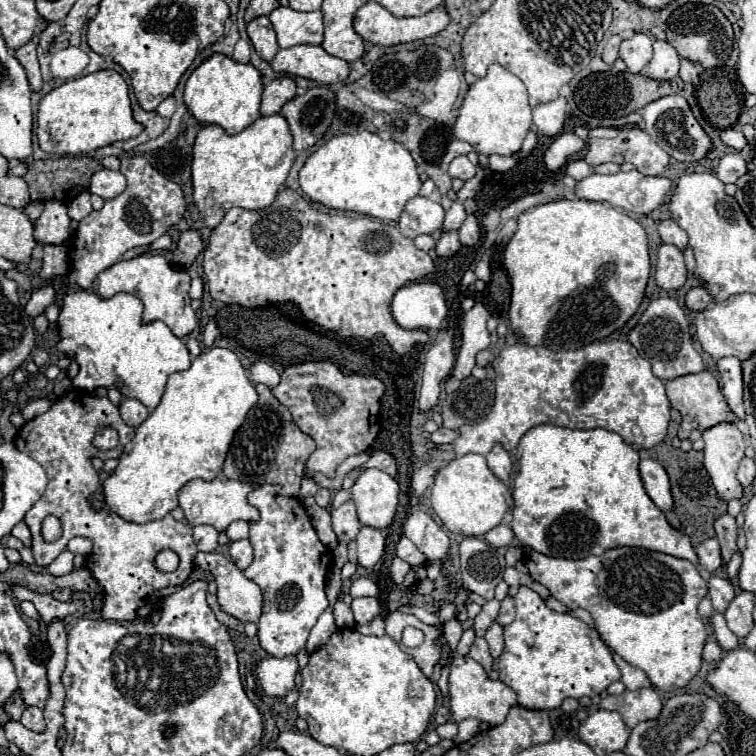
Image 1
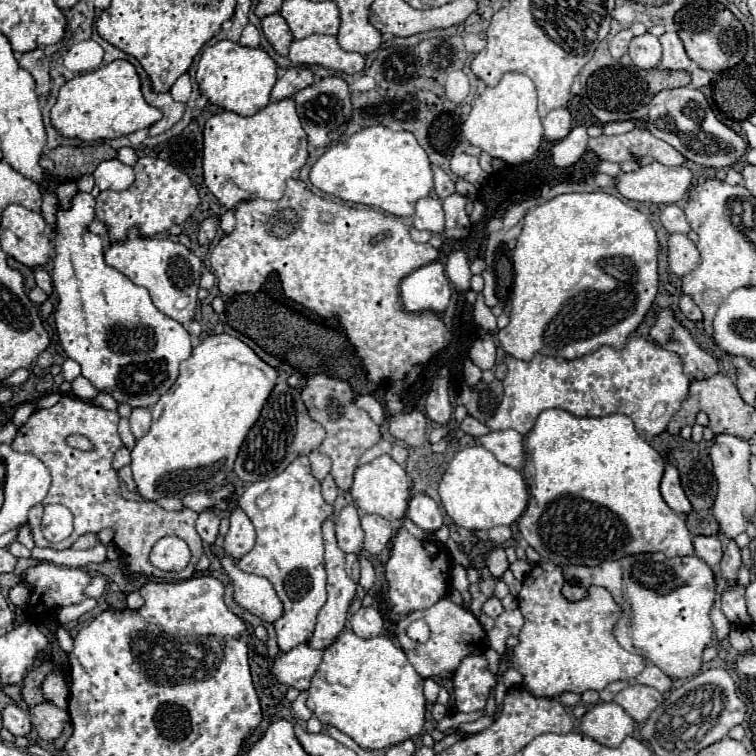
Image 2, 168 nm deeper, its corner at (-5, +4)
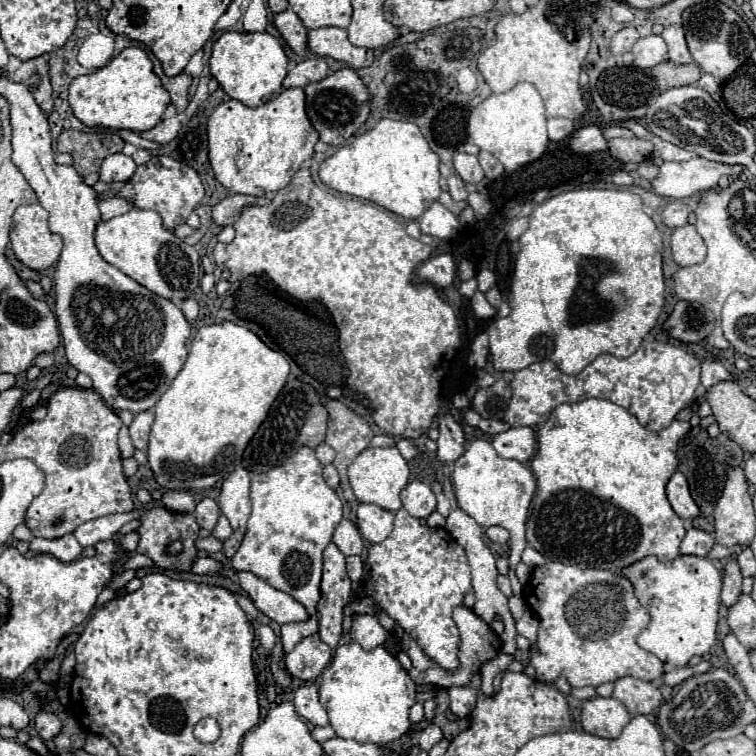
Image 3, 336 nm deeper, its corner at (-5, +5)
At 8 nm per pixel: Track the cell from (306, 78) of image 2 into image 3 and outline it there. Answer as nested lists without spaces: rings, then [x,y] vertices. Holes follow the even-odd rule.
[[[310,57],[302,63],[298,63],[296,67],[292,67],[282,83],[284,89],[292,89],[292,87],[306,87],[308,83],[316,83],[320,79],[324,79],[328,73],[328,65],[322,57]]]

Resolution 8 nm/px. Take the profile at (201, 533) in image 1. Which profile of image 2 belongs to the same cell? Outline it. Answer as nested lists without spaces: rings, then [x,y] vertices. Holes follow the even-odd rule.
[[[204,510],[200,512],[198,520],[196,520],[196,530],[200,534],[200,538],[206,544],[212,544],[218,536],[218,526],[220,526],[220,518],[212,512],[212,510]]]

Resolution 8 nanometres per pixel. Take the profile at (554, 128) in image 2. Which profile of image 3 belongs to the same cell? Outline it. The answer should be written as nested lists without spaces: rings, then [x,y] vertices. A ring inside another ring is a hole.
[[[554,117],[548,119],[548,137],[550,141],[562,141],[574,131],[574,123],[566,117]]]

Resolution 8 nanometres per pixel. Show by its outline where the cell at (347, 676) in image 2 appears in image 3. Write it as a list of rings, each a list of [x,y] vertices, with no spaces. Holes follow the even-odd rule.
[[[350,641],[336,647],[330,665],[320,675],[320,703],[328,711],[330,725],[338,737],[382,747],[400,739],[412,727],[408,711],[416,703],[416,683],[382,645],[364,651]]]

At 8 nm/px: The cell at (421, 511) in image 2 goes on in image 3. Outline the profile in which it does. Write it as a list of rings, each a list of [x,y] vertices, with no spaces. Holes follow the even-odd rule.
[[[412,481],[400,493],[402,507],[416,519],[428,519],[436,511],[436,495],[432,493],[430,485],[422,481]]]

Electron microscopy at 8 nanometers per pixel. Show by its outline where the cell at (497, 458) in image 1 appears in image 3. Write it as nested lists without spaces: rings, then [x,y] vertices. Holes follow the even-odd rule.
[[[510,427],[492,439],[492,447],[500,457],[516,459],[520,463],[530,461],[534,455],[534,431],[530,427]]]

